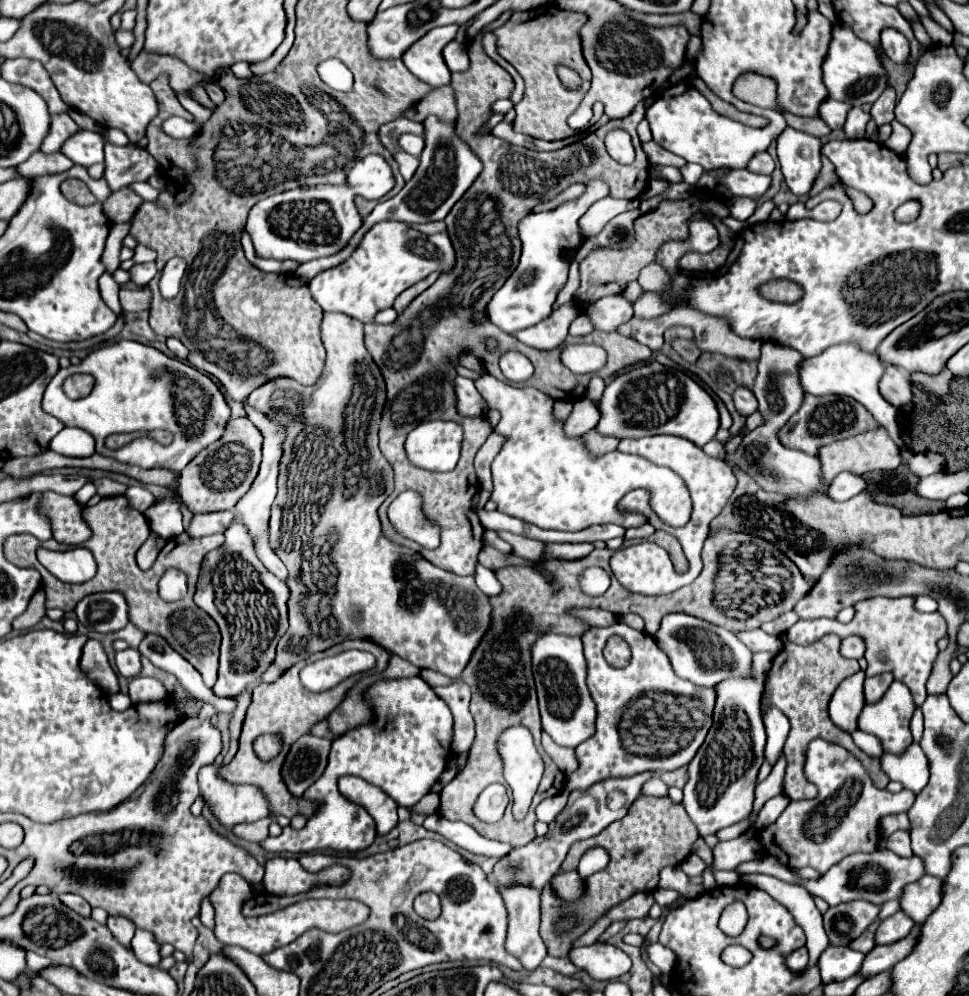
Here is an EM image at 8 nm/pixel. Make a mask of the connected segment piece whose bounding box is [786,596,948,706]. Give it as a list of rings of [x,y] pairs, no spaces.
[[[874,596],[874,598],[860,600],[858,604],[854,604],[852,622],[842,624],[830,618],[798,620],[786,632],[786,640],[800,644],[800,646],[808,646],[816,642],[818,638],[822,638],[824,634],[838,634],[841,639],[854,636],[854,634],[860,636],[866,644],[866,662],[868,662],[866,676],[890,672],[894,680],[900,680],[910,688],[914,704],[922,706],[922,700],[926,698],[924,684],[928,680],[928,672],[932,670],[932,660],[938,654],[936,642],[944,638],[948,632],[946,632],[944,618],[938,612],[922,614],[914,608],[914,596],[904,596],[904,598]]]

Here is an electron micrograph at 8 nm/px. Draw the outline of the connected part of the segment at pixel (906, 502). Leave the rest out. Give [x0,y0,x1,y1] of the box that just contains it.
[868,464,946,514]

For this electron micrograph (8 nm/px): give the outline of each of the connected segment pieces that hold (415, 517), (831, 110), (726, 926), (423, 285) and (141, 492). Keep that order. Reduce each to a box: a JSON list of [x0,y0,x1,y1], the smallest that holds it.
[[388,492,440,548],[820,98,852,128],[718,902,748,937],[394,272,440,314],[126,486,156,512]]

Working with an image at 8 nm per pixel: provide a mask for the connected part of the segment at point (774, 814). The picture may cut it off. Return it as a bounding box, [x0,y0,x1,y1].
[756,794,790,830]

